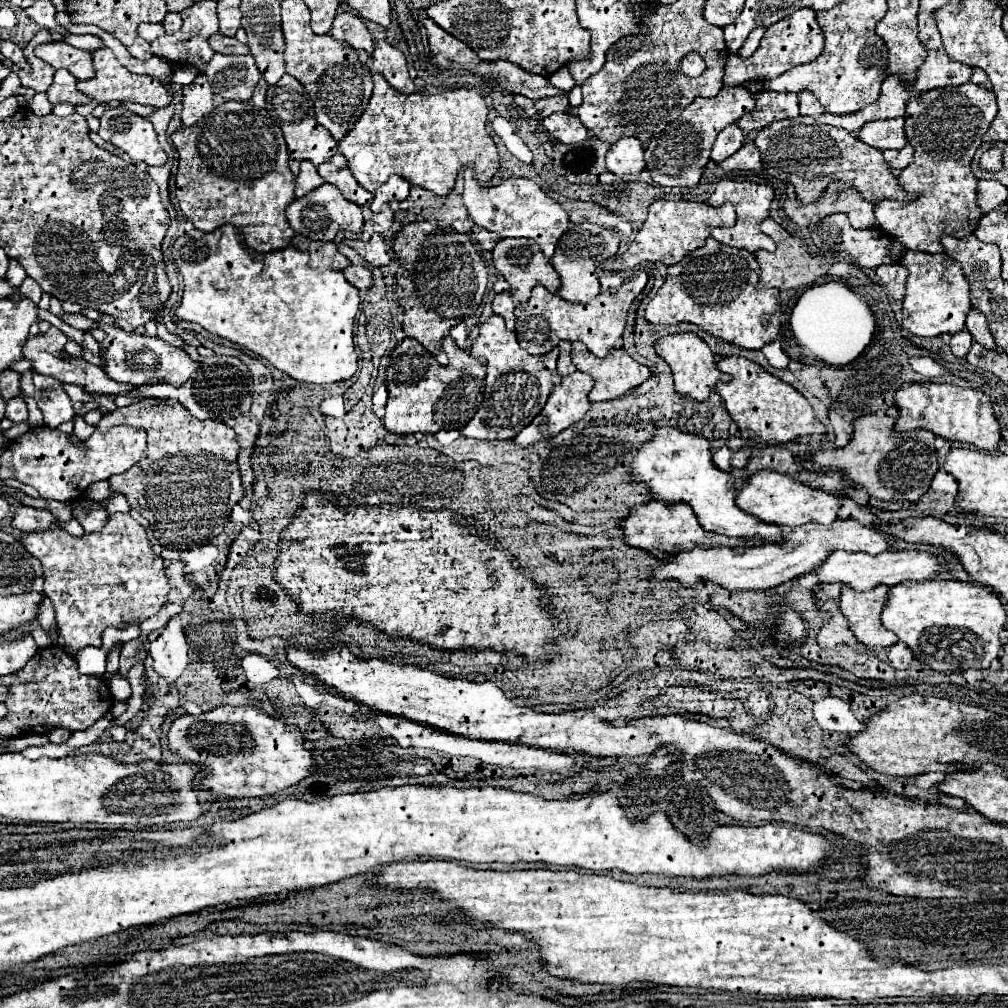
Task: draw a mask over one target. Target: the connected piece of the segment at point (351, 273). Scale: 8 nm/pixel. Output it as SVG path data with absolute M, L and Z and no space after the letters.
M350 264L350 266L346 266L342 272L344 272L346 280L348 280L352 286L356 286L358 290L368 290L370 286L374 286L372 272L370 272L366 266L354 266L354 264Z

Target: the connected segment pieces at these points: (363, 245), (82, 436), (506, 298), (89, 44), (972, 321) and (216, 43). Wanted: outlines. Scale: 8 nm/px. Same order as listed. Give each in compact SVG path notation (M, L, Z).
M380 234L372 236L370 242L362 242L362 240L350 240L348 242L350 248L354 248L370 266L386 266L390 264L390 256L386 250L386 242Z
M74 416L73 418L74 429L73 434L76 435L80 440L87 440L94 432L95 427L87 424L83 417Z
M510 292L496 294L496 298L492 300L492 310L494 310L494 314L498 314L498 316L502 316L502 318L506 320L506 328L508 328L508 330L514 330L514 326L516 326L516 324L514 324L514 322L516 322L514 308L516 308L516 304L514 304L514 298L512 298Z
M64 34L64 40L66 40L70 46L84 48L84 50L88 50L88 52L94 52L94 50L98 50L98 48L104 48L102 40L100 40L100 38L96 38L96 36L90 36L90 34L86 34L86 36Z
M972 308L966 318L968 318L968 322L966 322L966 324L968 324L968 332L972 334L972 338L974 338L978 344L982 344L984 348L996 350L994 338L992 338L992 334L990 334L990 328L988 328L988 324L986 324L984 314L980 314L980 310Z
M214 34L210 40L210 48L218 54L248 54L248 46L240 44L236 38L228 38L222 34Z

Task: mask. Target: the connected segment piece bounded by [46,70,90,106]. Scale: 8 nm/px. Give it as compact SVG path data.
M56 70L54 82L46 94L48 94L48 100L52 104L68 102L68 104L76 106L76 104L88 104L90 102L90 98L76 88L76 78L68 70Z

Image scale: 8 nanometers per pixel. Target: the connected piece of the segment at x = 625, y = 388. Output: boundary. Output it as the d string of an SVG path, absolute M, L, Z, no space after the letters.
M572 342L572 362L576 364L578 370L588 372L588 374L594 376L594 388L592 388L592 392L588 394L590 402L602 402L602 400L620 398L620 396L624 396L626 392L630 392L632 388L640 386L642 382L646 382L646 380L652 376L652 372L650 372L648 366L638 364L638 362L636 362L634 358L630 358L622 348L620 348L620 350L616 350L616 348L610 350L610 354L608 354L604 360L600 360L600 358L592 356L582 342Z

